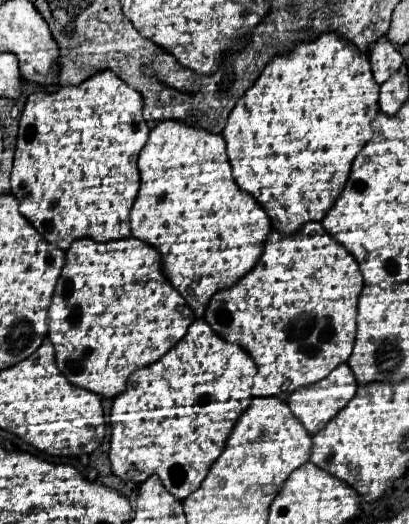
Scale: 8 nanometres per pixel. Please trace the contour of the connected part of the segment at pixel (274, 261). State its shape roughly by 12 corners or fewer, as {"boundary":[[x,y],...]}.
{"boundary":[[307,222],[271,230],[205,322],[257,366],[253,396],[347,362],[363,276]]}

